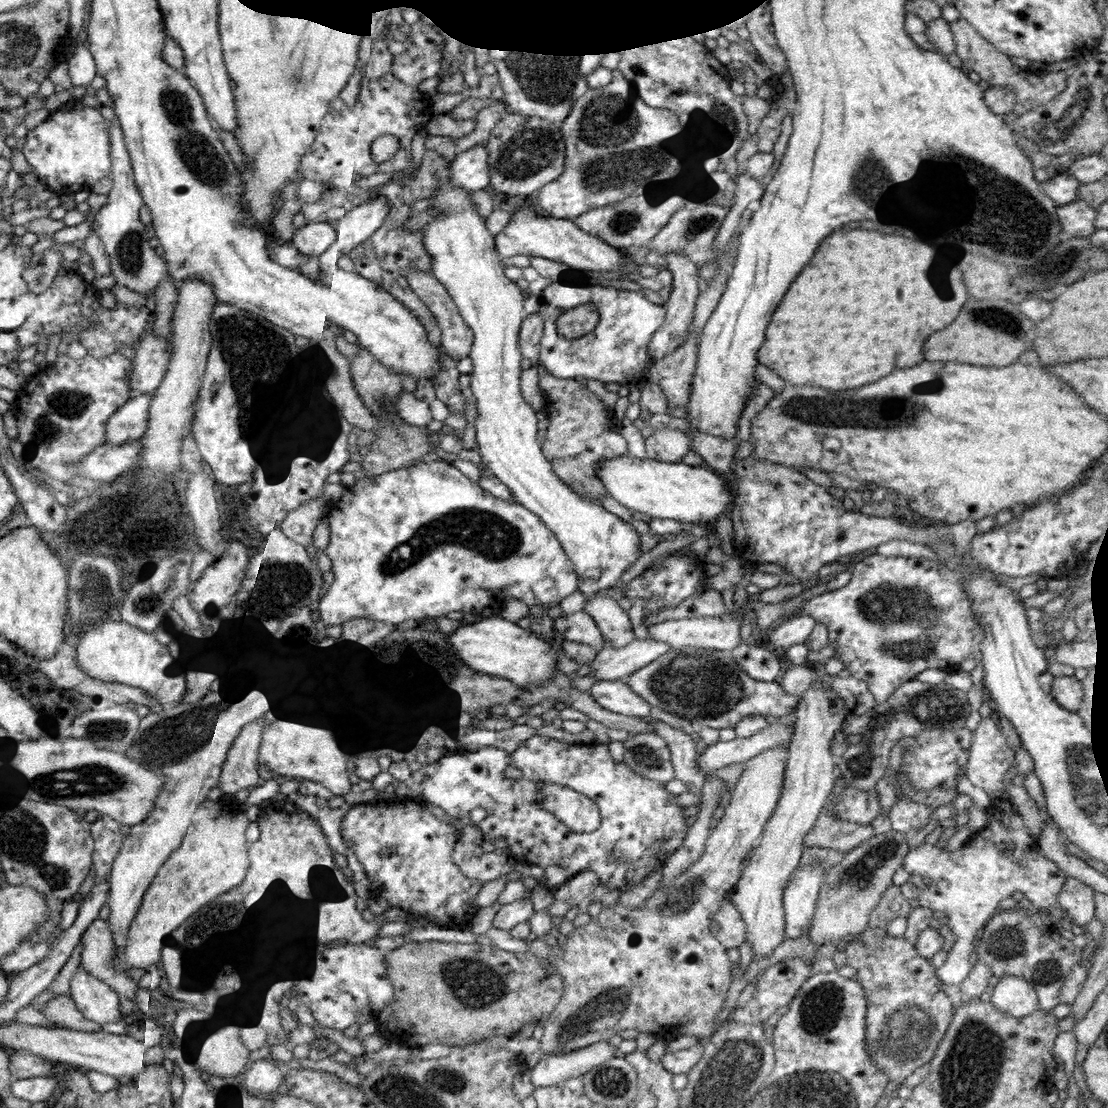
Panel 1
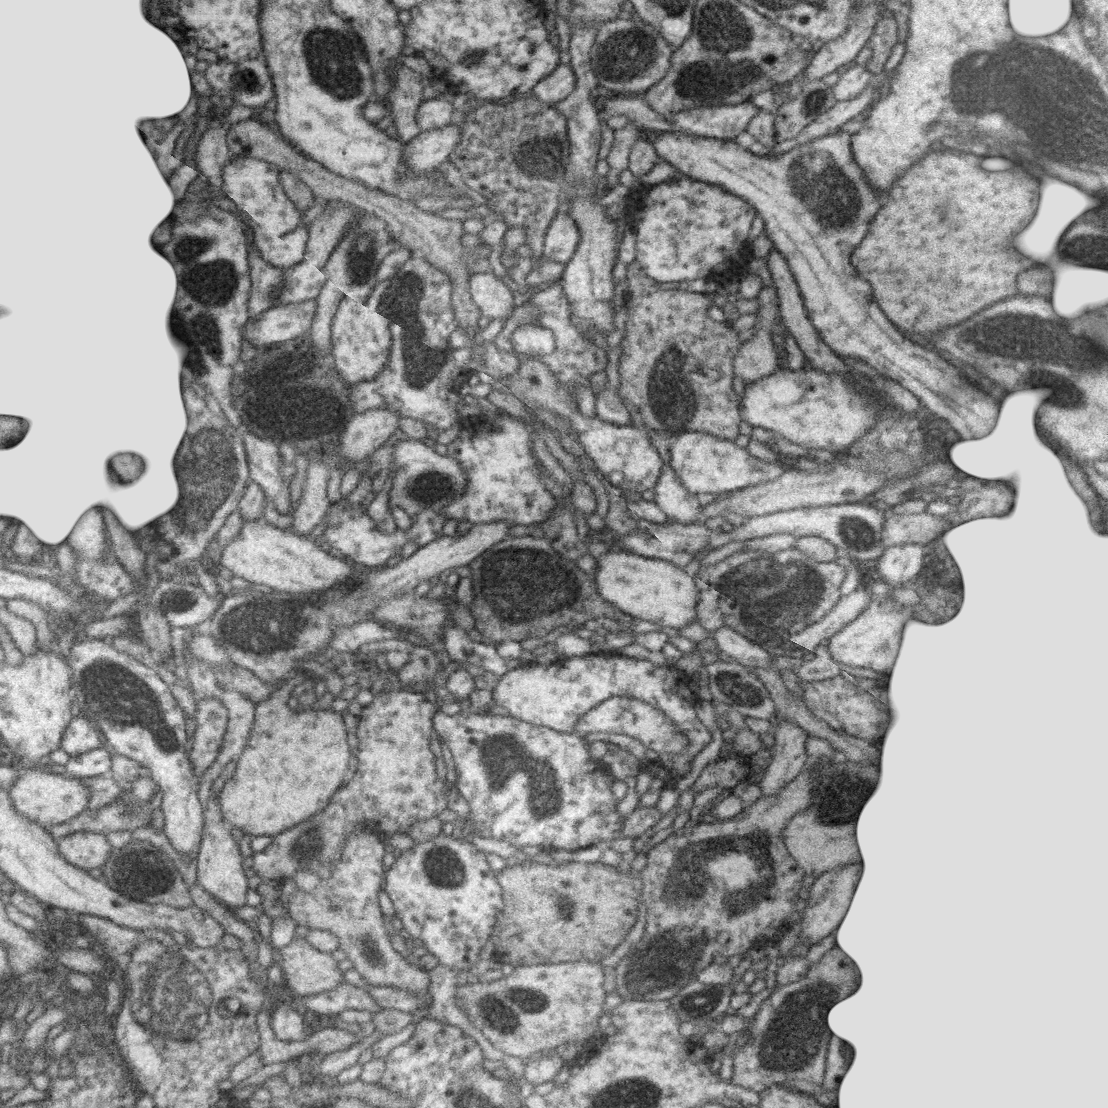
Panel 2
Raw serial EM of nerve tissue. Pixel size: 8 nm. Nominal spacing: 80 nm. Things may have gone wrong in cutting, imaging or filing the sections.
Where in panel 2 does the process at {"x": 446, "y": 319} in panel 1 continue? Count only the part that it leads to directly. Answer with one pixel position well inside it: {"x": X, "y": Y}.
{"x": 561, "y": 240}

